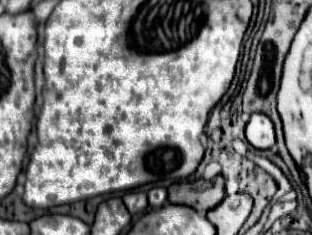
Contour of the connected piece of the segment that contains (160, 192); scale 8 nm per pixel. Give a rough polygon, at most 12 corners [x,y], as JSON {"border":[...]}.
{"border":[[165,187],[149,191],[149,207],[163,207],[167,201]]}

